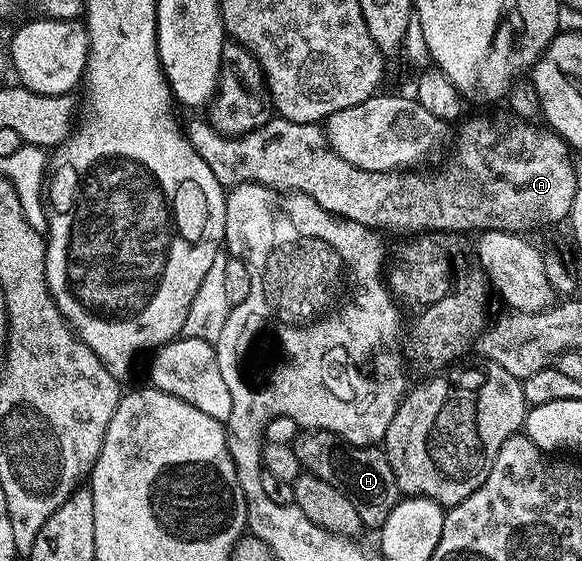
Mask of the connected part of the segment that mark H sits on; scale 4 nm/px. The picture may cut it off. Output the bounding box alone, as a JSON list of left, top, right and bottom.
[294,429,400,528]

